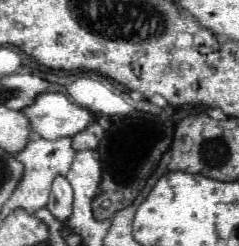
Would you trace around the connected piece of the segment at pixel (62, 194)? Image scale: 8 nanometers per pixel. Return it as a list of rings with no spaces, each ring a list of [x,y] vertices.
[[[56,176],[54,182],[52,182],[48,210],[60,220],[70,218],[70,212],[72,212],[72,188],[70,188],[70,182],[64,176]]]

